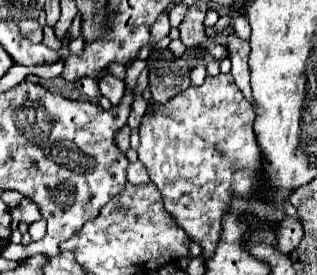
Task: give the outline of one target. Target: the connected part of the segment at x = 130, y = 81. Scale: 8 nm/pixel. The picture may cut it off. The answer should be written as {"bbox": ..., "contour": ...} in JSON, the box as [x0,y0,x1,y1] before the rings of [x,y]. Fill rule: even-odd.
{"bbox":[126,61,146,89],"contour":[[[134,61],[128,69],[126,69],[126,87],[128,89],[134,89],[136,87],[136,81],[138,81],[138,75],[140,71],[146,67],[146,61]]]}

